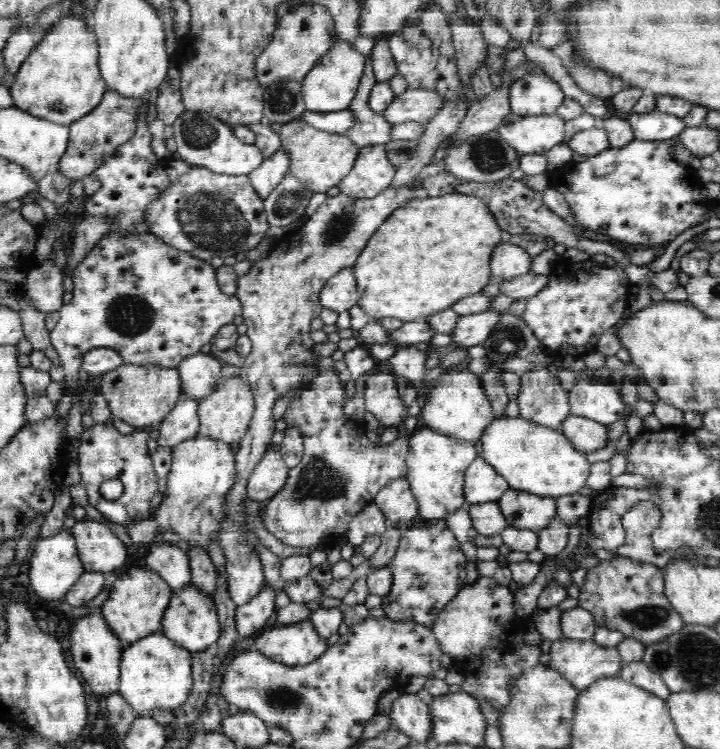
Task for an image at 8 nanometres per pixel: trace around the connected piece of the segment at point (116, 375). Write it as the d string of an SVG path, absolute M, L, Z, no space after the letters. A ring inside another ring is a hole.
M124 363L118 369L102 374L97 383L101 395L108 400L112 418L118 418L137 430L159 425L183 394L179 370L155 364L140 366Z

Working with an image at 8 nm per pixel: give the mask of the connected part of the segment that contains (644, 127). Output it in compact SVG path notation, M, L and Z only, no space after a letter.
M658 110L649 113L632 112L626 118L638 140L670 140L685 129L683 118Z

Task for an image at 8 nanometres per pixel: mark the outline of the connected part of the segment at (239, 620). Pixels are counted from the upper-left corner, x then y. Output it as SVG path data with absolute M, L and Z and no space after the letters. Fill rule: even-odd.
M264 582L263 589L250 602L237 606L235 621L240 639L260 634L260 630L262 632L262 628L268 624L270 616L276 610L274 599L277 594L278 592Z

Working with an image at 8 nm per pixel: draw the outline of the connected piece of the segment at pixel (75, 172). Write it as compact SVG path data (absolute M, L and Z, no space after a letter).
M108 90L94 110L80 118L79 121L68 125L68 129L71 130L68 148L55 170L73 180L92 175L92 172L108 156L116 152L118 146L126 144L134 136L136 126L138 126L136 112L144 102L148 102L148 99L148 95L138 98L124 97L118 91Z

